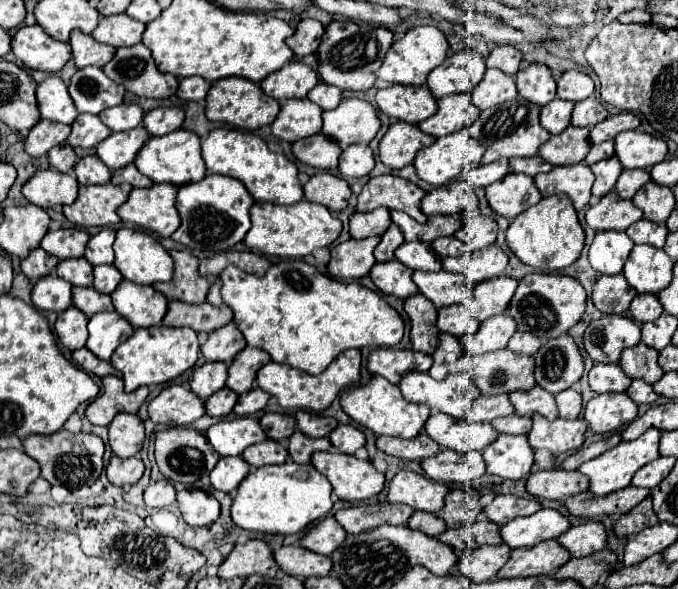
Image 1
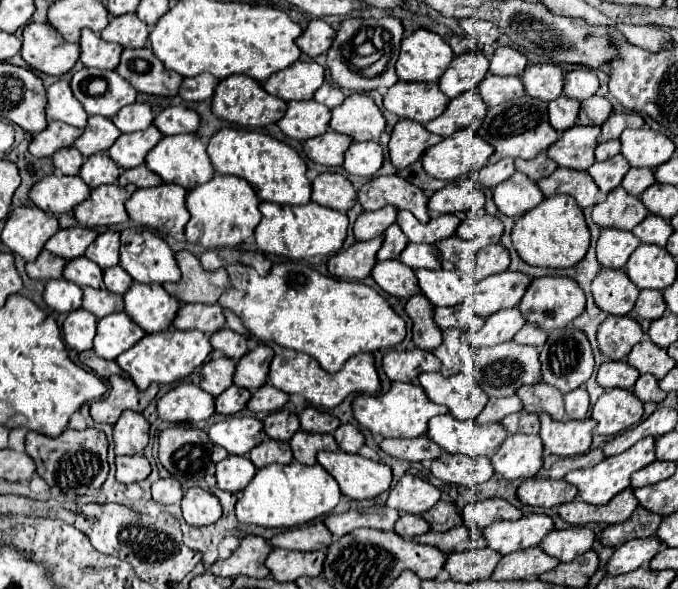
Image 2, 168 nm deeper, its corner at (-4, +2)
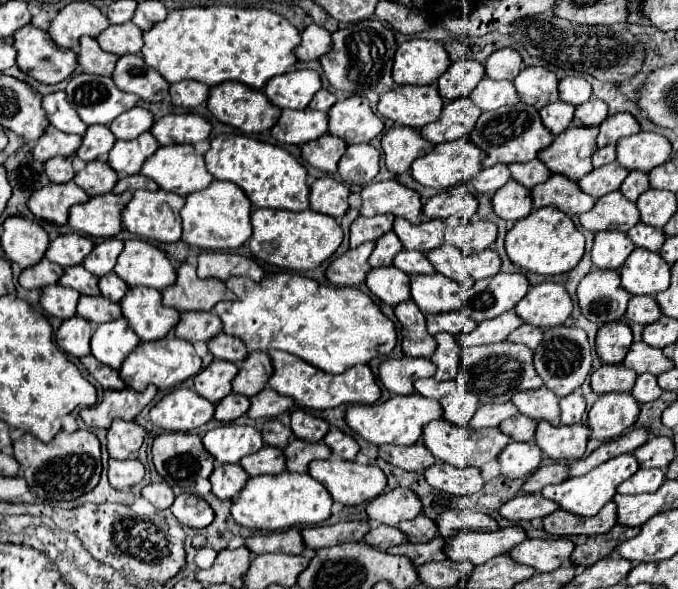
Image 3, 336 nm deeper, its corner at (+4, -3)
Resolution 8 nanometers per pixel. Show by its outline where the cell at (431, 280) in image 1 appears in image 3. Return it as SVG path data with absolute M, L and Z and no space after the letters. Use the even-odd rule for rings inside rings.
M440 273L434 275L410 275L410 291L414 303L424 313L456 311L462 305L460 285L446 279Z

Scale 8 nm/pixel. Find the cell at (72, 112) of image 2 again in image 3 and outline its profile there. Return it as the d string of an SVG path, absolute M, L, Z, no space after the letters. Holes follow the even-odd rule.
M56 91L44 97L42 107L46 109L50 125L64 133L74 133L74 135L84 135L86 123L78 117L74 107L68 103L64 91Z

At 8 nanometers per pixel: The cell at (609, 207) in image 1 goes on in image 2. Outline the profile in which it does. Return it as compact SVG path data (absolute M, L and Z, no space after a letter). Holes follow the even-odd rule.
M622 186L612 190L604 202L592 208L592 220L600 228L618 228L618 230L632 230L648 216L646 206L636 196L626 194Z

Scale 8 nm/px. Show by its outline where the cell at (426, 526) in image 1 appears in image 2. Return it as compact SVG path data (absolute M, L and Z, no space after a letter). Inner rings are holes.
M402 514L400 520L394 526L394 532L404 534L406 536L418 536L418 534L426 534L430 530L428 522L422 516L412 516L412 514Z

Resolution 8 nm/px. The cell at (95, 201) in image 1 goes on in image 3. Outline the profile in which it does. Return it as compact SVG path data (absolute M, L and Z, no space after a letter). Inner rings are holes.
M124 191L122 195L106 193L90 197L90 201L70 209L68 225L72 231L88 237L114 237L122 231L122 209L130 199L130 191Z

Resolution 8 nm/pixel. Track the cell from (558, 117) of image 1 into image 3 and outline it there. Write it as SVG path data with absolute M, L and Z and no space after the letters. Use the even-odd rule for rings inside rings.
M554 101L554 103L548 103L546 107L540 109L540 117L542 117L542 123L546 125L546 129L552 135L558 135L572 123L574 109L576 107L570 107L570 103Z

